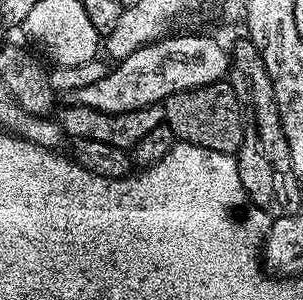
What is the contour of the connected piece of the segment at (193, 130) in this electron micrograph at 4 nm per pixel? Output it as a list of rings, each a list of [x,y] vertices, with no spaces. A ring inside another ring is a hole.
[[[226,79],[218,80],[216,84],[207,87],[179,91],[170,95],[162,105],[164,123],[173,130],[180,143],[217,150],[226,156],[235,156],[243,144],[245,109]]]

